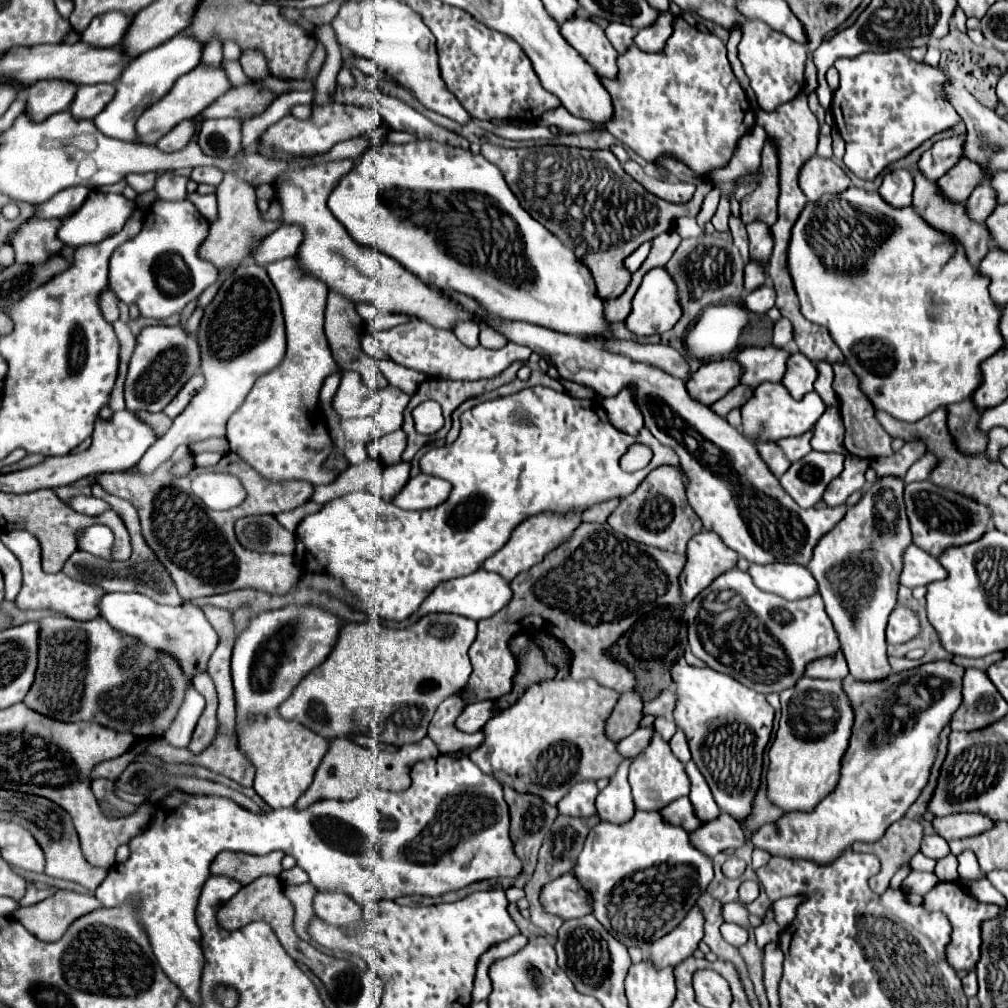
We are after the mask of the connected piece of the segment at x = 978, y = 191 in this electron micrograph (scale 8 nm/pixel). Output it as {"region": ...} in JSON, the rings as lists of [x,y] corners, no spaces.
{"region":[[[989,182],[977,186],[965,204],[969,218],[979,220],[979,222],[985,222],[985,218],[993,212],[995,206],[997,206],[997,196]]]}

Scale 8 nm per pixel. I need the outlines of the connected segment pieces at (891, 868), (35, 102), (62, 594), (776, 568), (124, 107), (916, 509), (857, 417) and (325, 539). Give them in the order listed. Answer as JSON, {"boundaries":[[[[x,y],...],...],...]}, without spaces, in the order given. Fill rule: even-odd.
{"boundaries":[[[[901,818],[895,824],[891,824],[877,842],[853,844],[853,850],[875,854],[881,862],[881,872],[869,880],[869,888],[873,888],[873,892],[881,894],[887,890],[889,880],[899,870],[899,866],[907,862],[913,854],[917,854],[921,838],[923,838],[923,824],[917,820]]],[[[39,80],[29,88],[29,98],[27,98],[27,112],[31,114],[33,120],[45,120],[51,114],[57,114],[61,110],[67,110],[77,94],[77,84],[65,84],[65,80]]],[[[11,530],[1,534],[3,544],[17,556],[23,570],[23,588],[15,598],[15,606],[19,610],[57,610],[59,614],[73,620],[93,620],[99,616],[99,600],[105,594],[101,586],[81,584],[59,572],[59,576],[45,574],[41,565],[41,548],[38,540],[27,530]]],[[[751,564],[749,574],[757,588],[785,600],[801,600],[817,594],[817,582],[813,580],[811,572],[799,564]]],[[[183,32],[173,36],[171,40],[163,42],[161,46],[139,54],[133,64],[129,64],[119,82],[117,82],[117,92],[115,98],[105,106],[105,110],[101,114],[97,114],[93,118],[93,124],[111,138],[117,140],[125,140],[125,142],[137,142],[139,136],[135,132],[135,122],[141,116],[141,112],[145,108],[149,108],[151,104],[159,102],[175,84],[175,80],[187,72],[191,72],[199,62],[201,62],[201,54],[203,54],[205,44],[197,44],[197,40],[193,40],[193,36],[185,36]]],[[[929,480],[905,486],[905,506],[911,522],[913,542],[935,558],[939,558],[947,548],[965,546],[973,540],[979,540],[989,528],[993,528],[991,512],[989,508],[985,508],[985,504],[961,496],[959,492],[953,492],[949,488],[939,488]]],[[[833,364],[833,370],[835,370],[833,388],[841,400],[841,416],[845,422],[845,448],[855,456],[871,458],[871,460],[879,458],[879,456],[891,456],[893,454],[893,448],[891,448],[893,438],[877,422],[873,404],[869,404],[869,398],[861,392],[859,378],[855,376],[855,372],[845,364]]],[[[545,386],[525,388],[517,394],[481,402],[467,410],[461,418],[459,438],[451,446],[431,448],[421,458],[421,470],[425,474],[441,476],[453,484],[453,492],[447,502],[433,510],[407,512],[393,504],[385,504],[381,498],[369,492],[351,492],[327,502],[323,510],[307,516],[299,524],[295,556],[307,570],[317,572],[319,568],[319,572],[339,578],[367,604],[375,616],[399,622],[417,612],[417,606],[425,602],[437,584],[479,570],[489,556],[507,544],[511,532],[525,518],[545,510],[585,512],[593,504],[629,496],[643,482],[643,478],[661,464],[677,466],[677,454],[673,448],[663,446],[647,428],[643,428],[637,436],[629,436],[617,430],[609,422],[605,410],[593,400],[579,400]],[[517,408],[521,408],[519,416],[513,414]],[[633,444],[649,446],[653,458],[643,470],[623,472],[619,460]]]]}

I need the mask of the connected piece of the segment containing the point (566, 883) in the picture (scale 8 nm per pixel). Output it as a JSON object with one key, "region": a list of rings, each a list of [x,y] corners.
{"region":[[[565,874],[559,880],[553,880],[541,890],[541,904],[549,914],[569,918],[581,918],[591,914],[591,896],[581,888],[579,880],[573,874]]]}

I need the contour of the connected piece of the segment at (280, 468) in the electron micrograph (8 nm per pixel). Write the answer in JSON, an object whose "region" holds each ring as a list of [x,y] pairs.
{"region":[[[295,256],[275,260],[267,266],[267,272],[279,292],[285,314],[287,356],[275,370],[257,378],[229,422],[227,440],[231,450],[267,480],[307,480],[315,486],[331,484],[339,472],[325,466],[333,456],[333,442],[317,398],[323,380],[341,372],[323,332],[323,312],[329,288],[325,288],[321,280],[313,280],[313,276],[305,276],[301,266],[297,266]]]}

